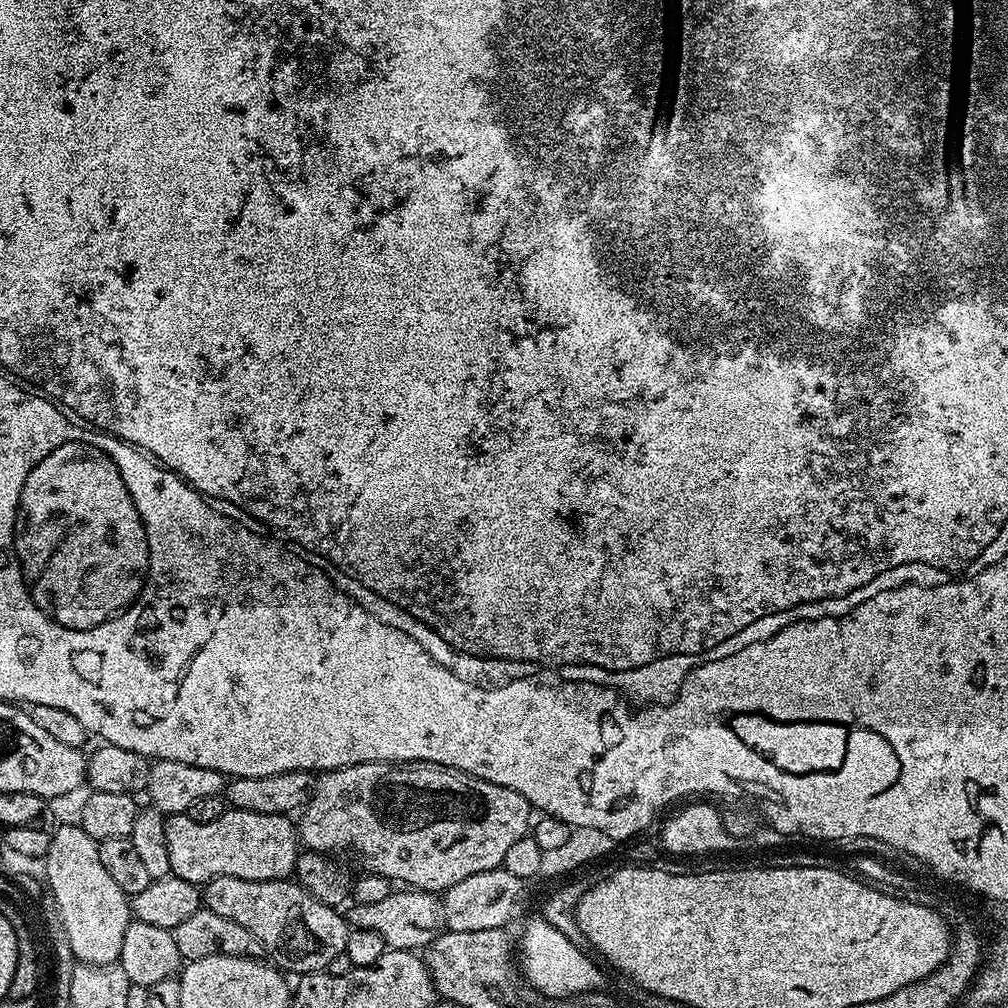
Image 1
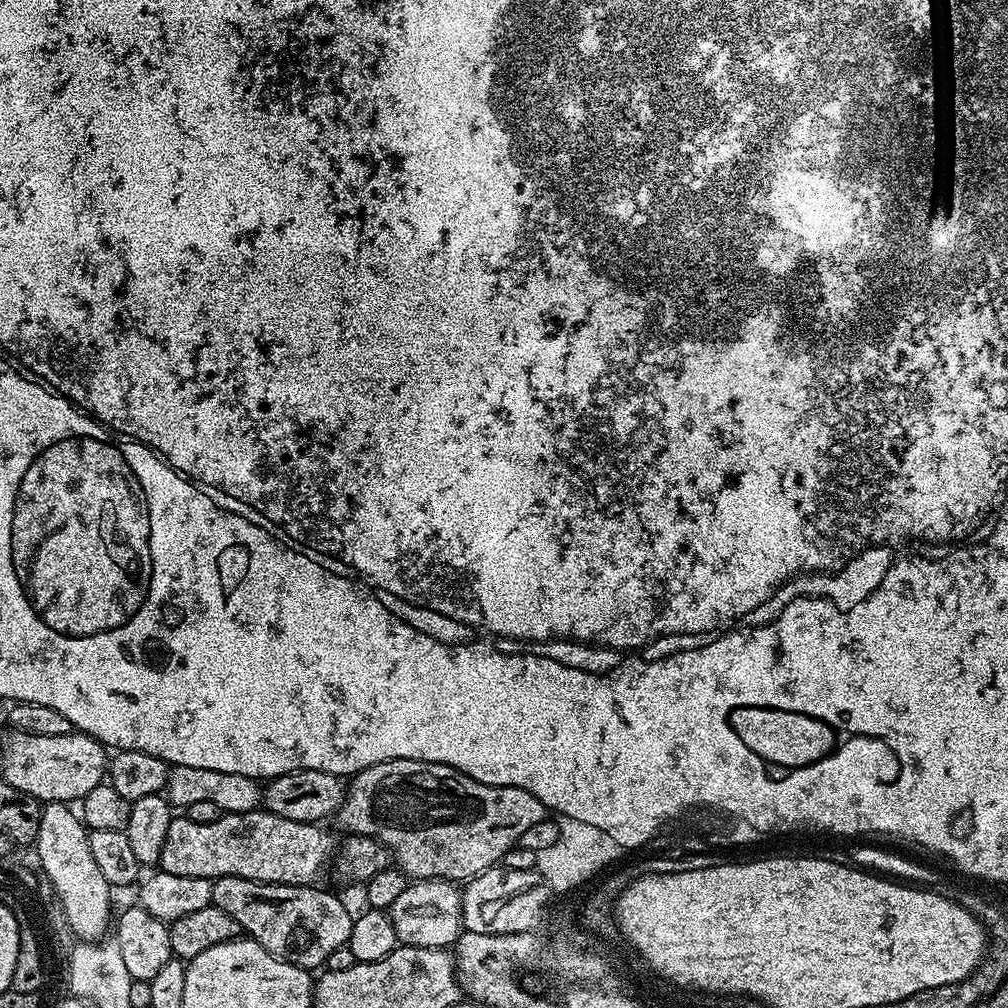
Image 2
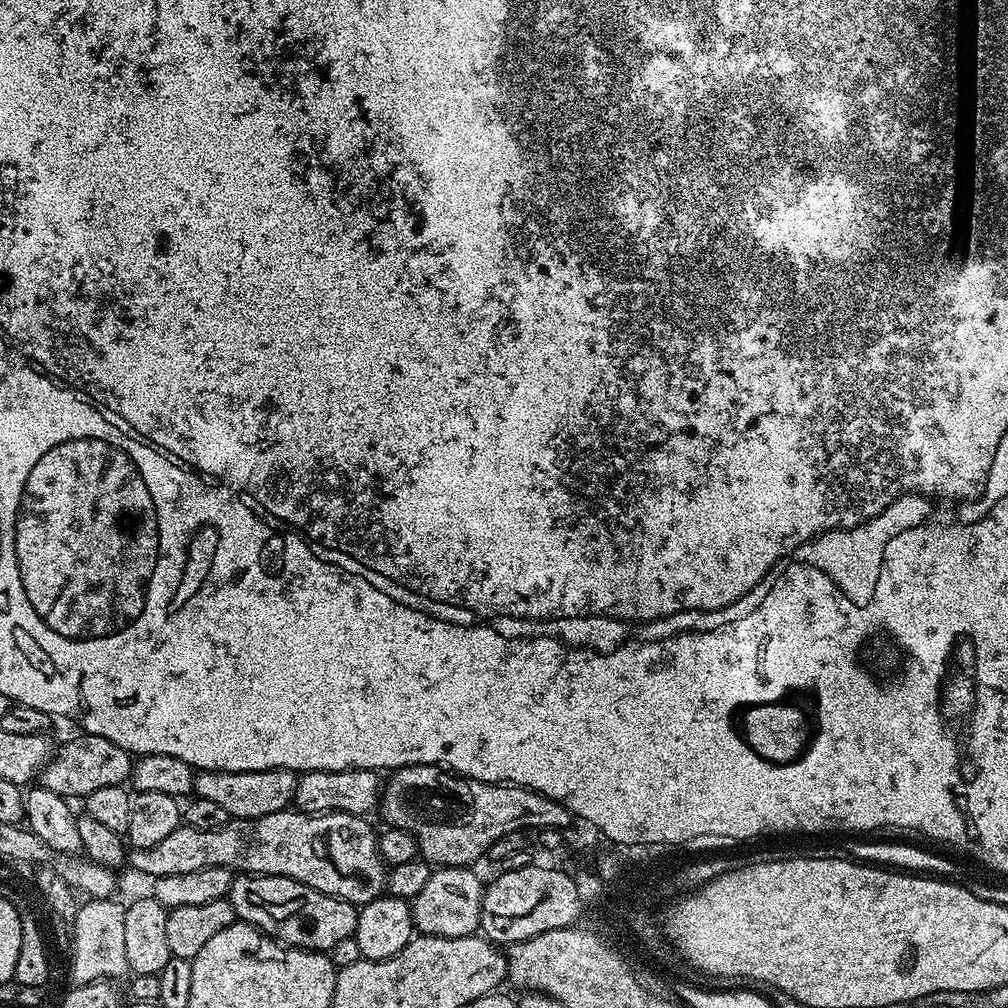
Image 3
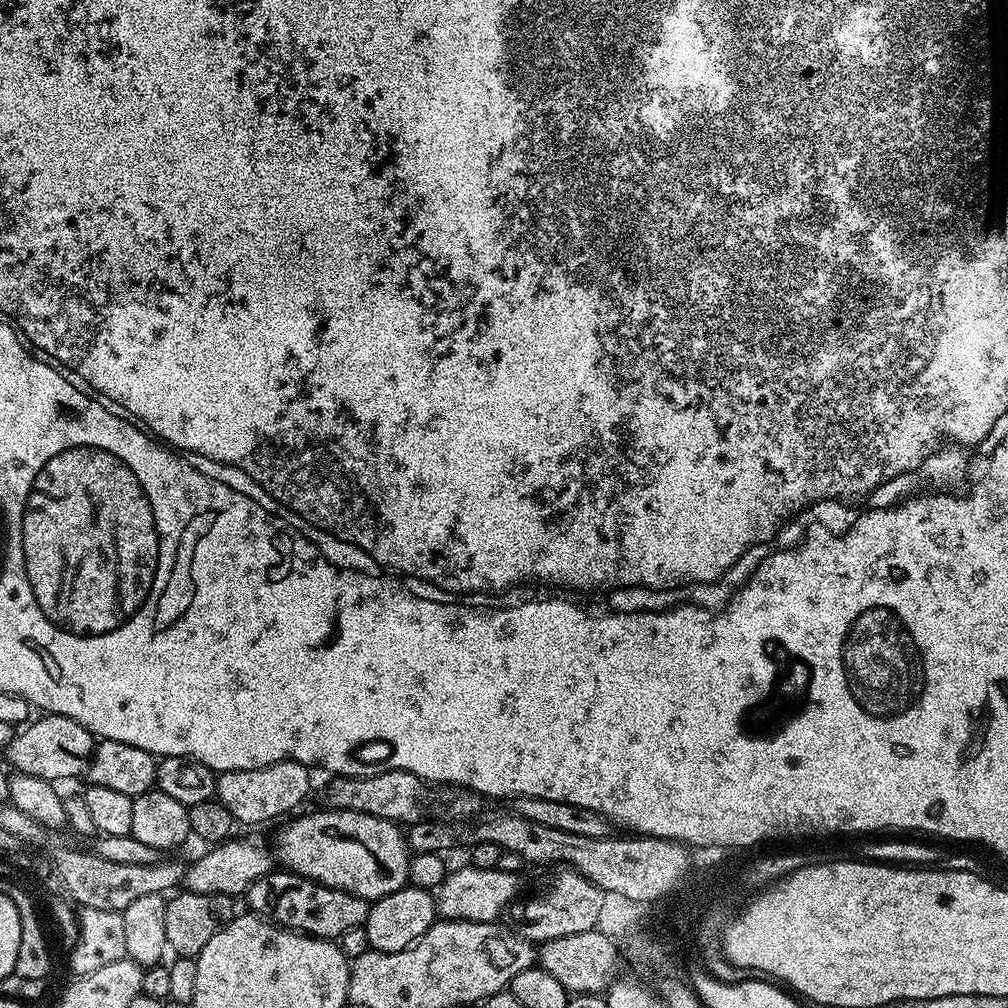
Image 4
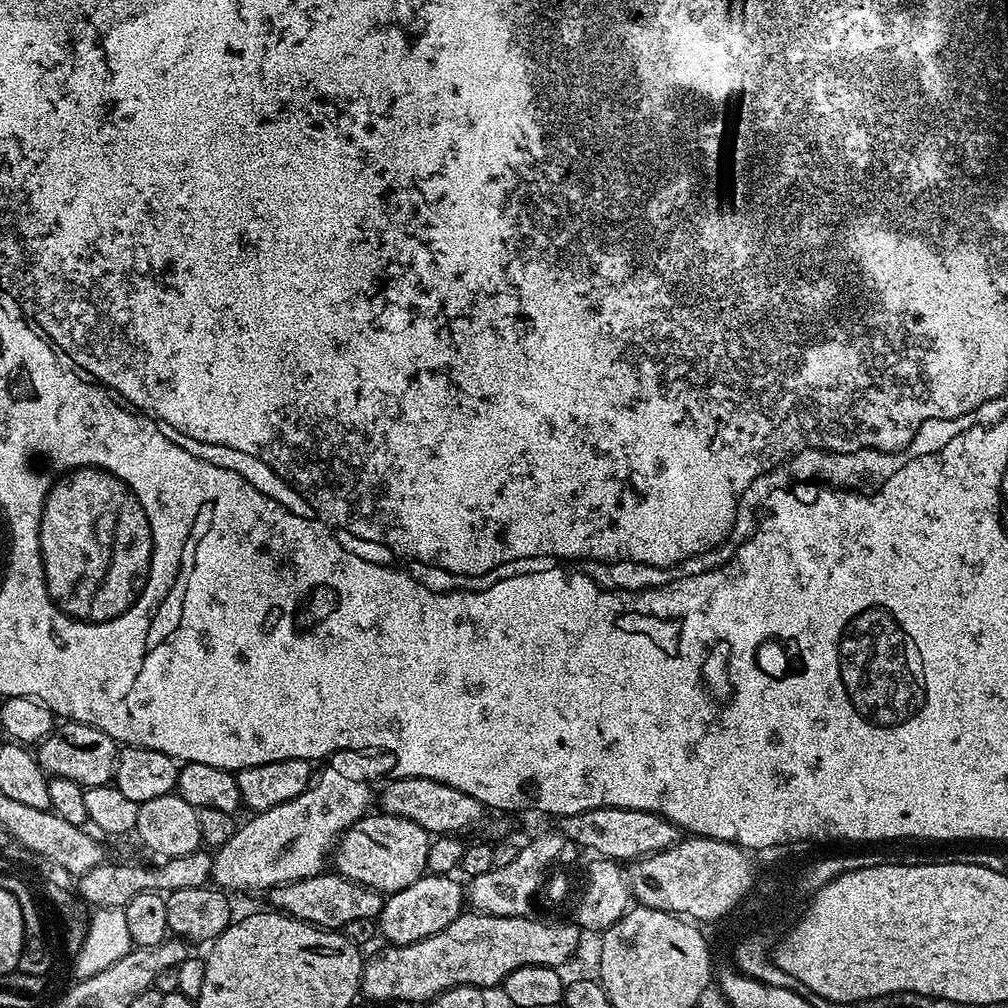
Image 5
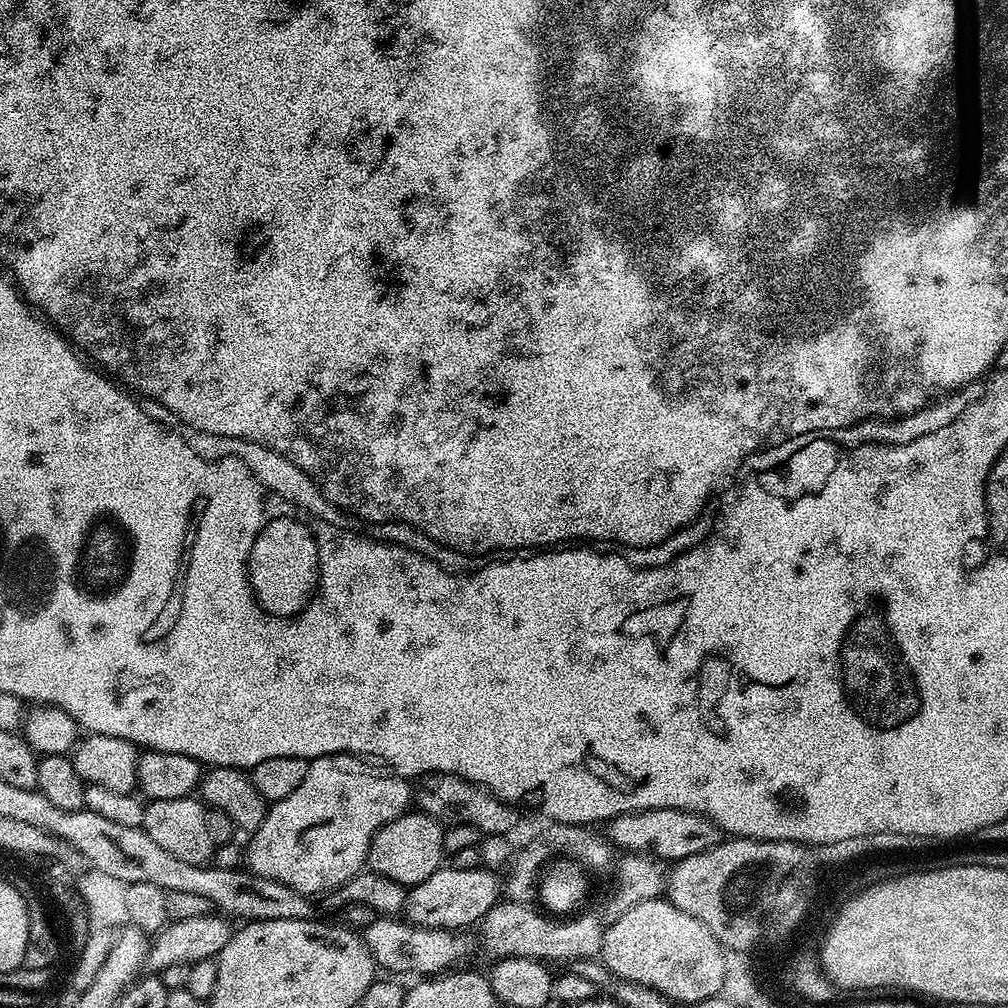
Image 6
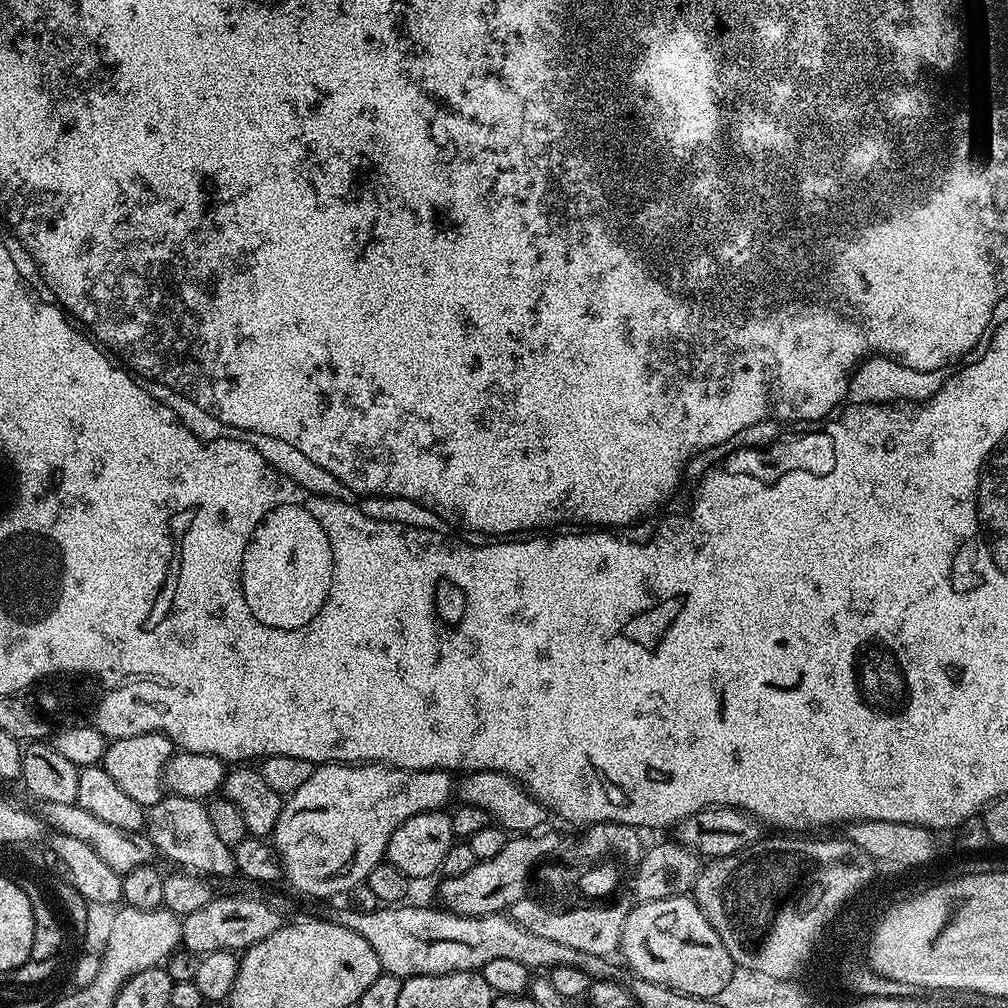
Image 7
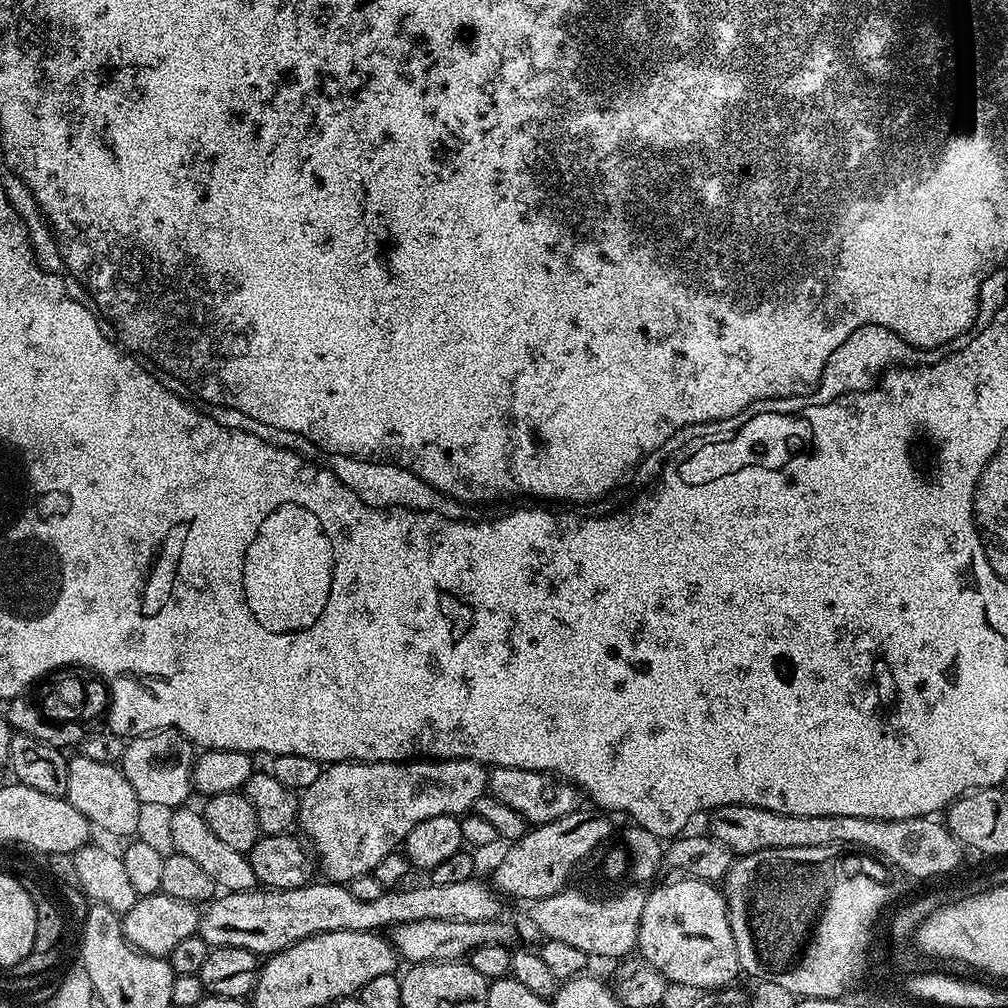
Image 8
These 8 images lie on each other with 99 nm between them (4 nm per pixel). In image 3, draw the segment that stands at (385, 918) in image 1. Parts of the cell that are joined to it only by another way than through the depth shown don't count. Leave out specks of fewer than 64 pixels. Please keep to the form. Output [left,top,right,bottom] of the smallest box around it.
[410,867,486,938]

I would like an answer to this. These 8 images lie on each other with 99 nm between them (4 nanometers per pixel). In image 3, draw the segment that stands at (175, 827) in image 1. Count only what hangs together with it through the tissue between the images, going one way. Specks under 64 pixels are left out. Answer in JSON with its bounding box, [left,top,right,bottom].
[127,810,386,905]

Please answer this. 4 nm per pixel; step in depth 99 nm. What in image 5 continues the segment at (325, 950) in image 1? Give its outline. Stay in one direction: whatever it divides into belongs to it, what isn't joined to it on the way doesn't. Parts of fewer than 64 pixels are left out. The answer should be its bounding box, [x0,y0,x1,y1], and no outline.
[266,870,385,930]

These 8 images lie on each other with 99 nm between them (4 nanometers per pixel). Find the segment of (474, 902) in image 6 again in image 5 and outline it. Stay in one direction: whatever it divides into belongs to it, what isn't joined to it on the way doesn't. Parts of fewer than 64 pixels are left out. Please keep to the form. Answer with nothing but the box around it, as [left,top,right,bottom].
[378,874,466,946]

